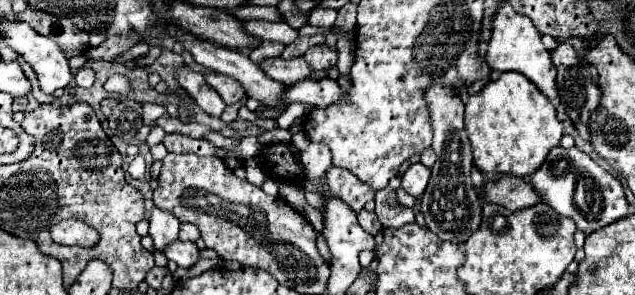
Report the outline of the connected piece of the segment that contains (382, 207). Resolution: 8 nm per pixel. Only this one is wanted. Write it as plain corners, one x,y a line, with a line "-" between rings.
390,186
376,192
376,216
380,218
384,228
400,228
414,222
416,218
414,210
402,206
396,200
396,192

